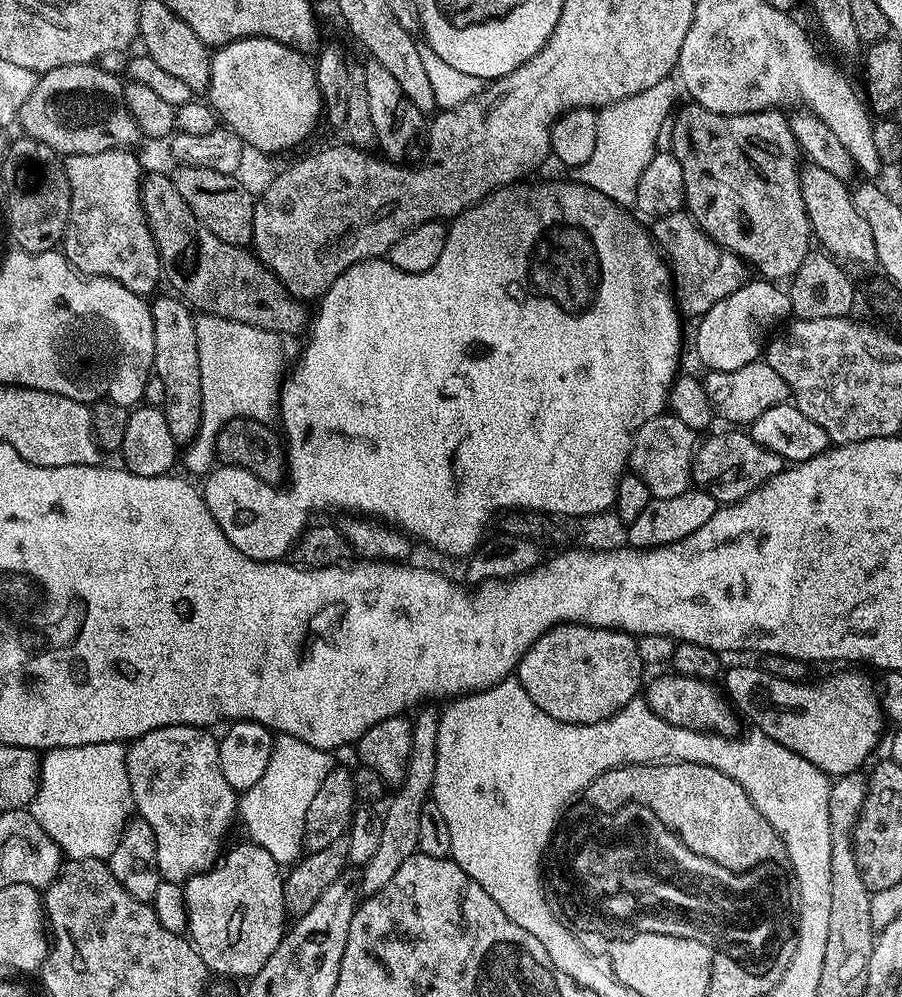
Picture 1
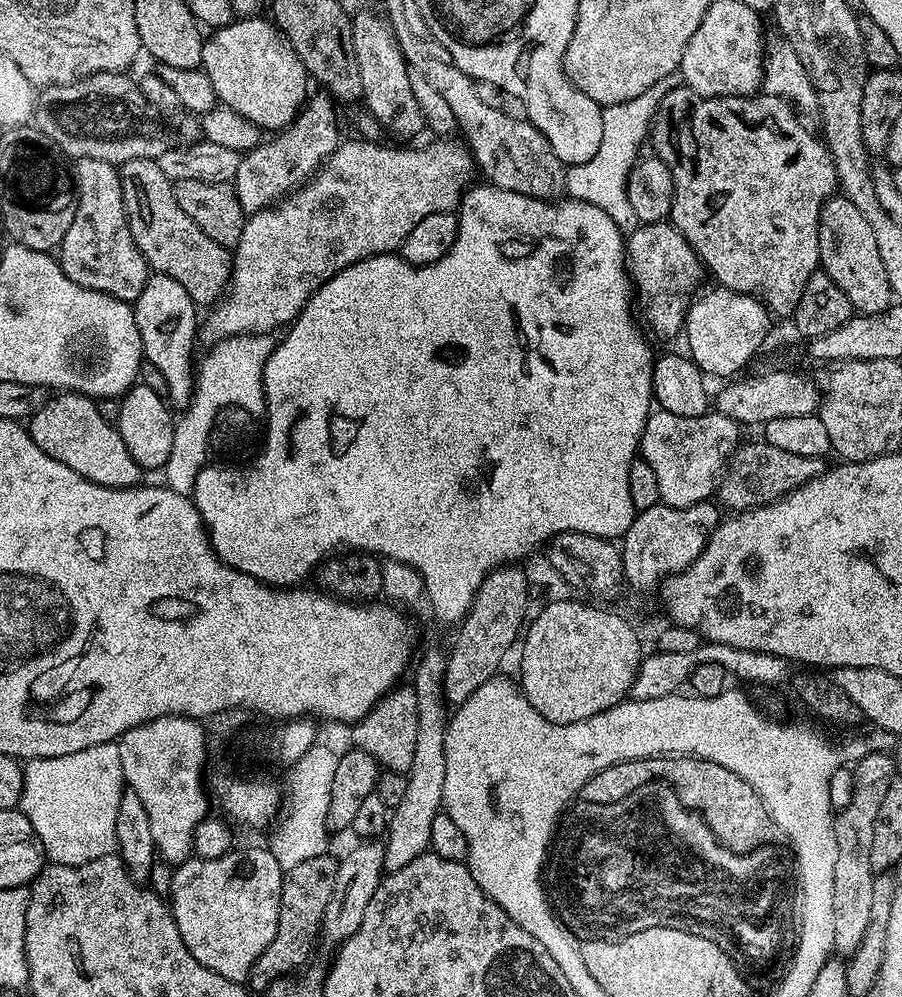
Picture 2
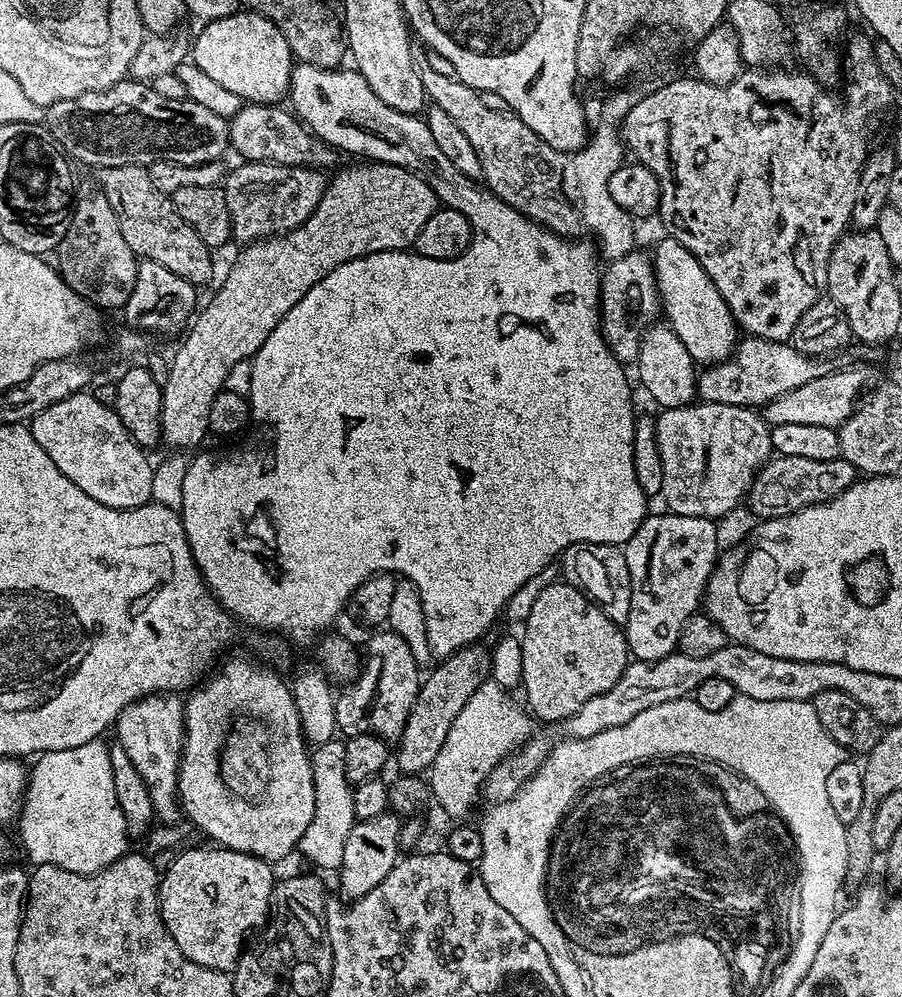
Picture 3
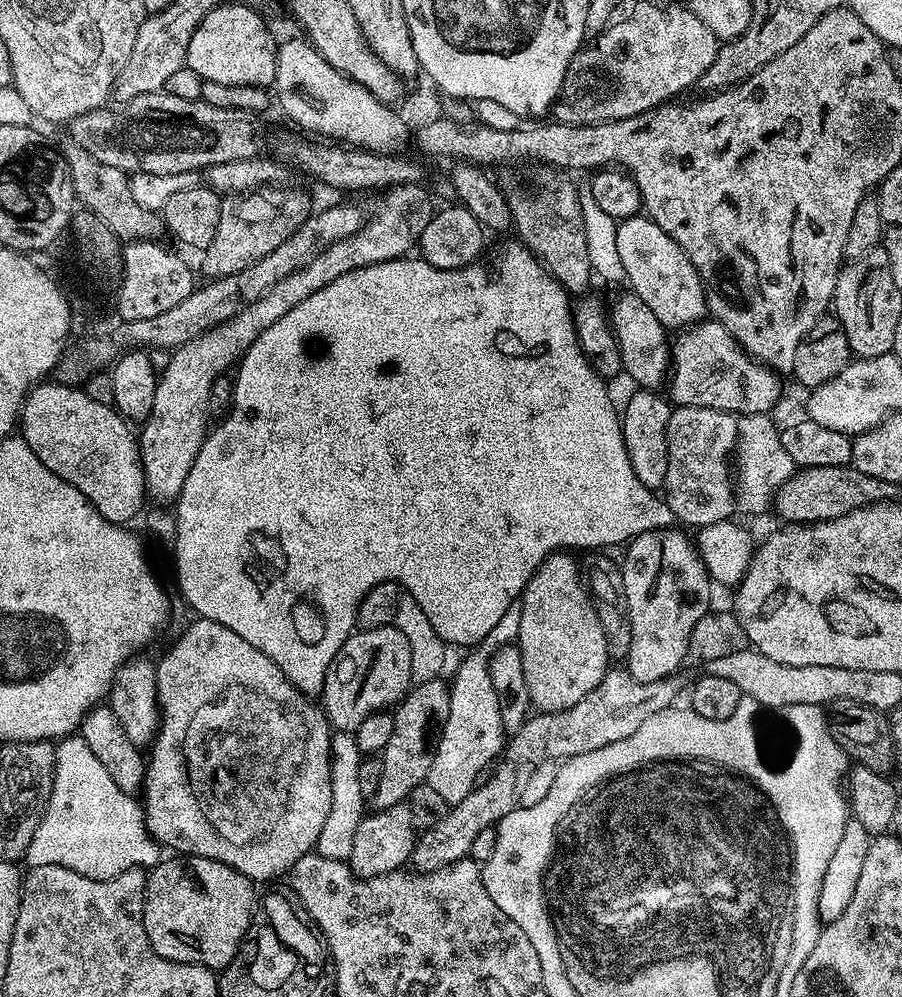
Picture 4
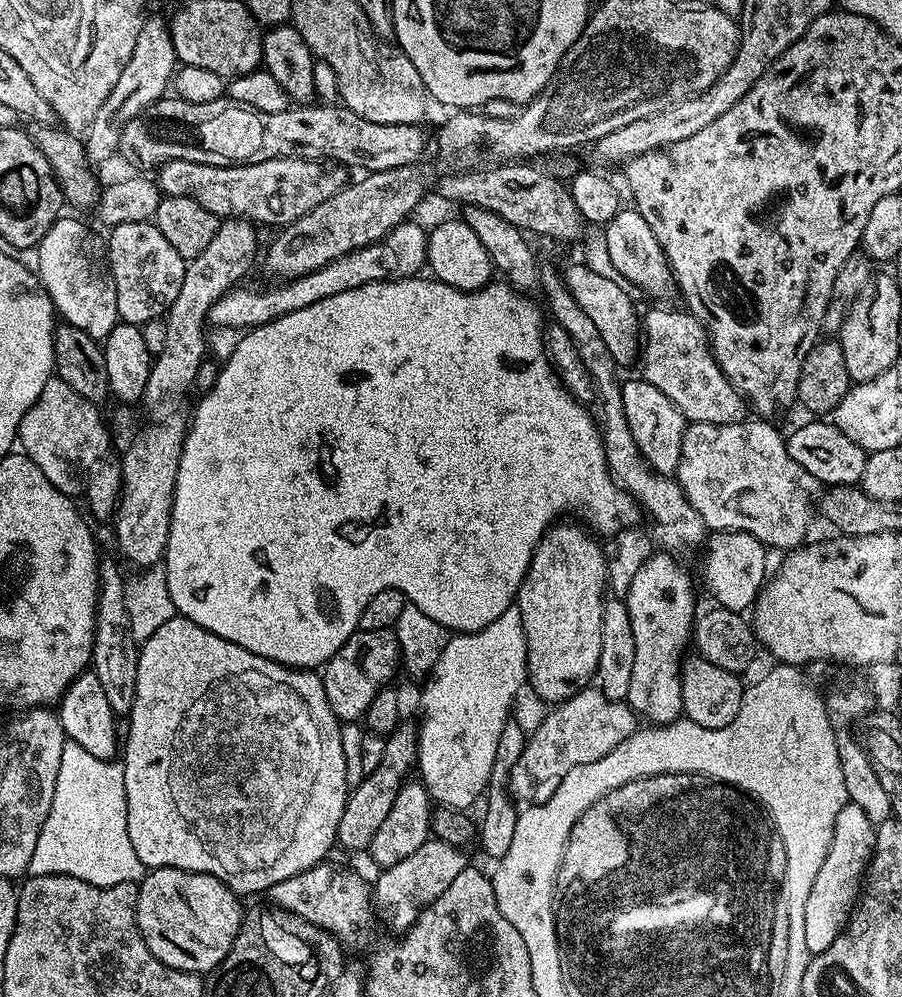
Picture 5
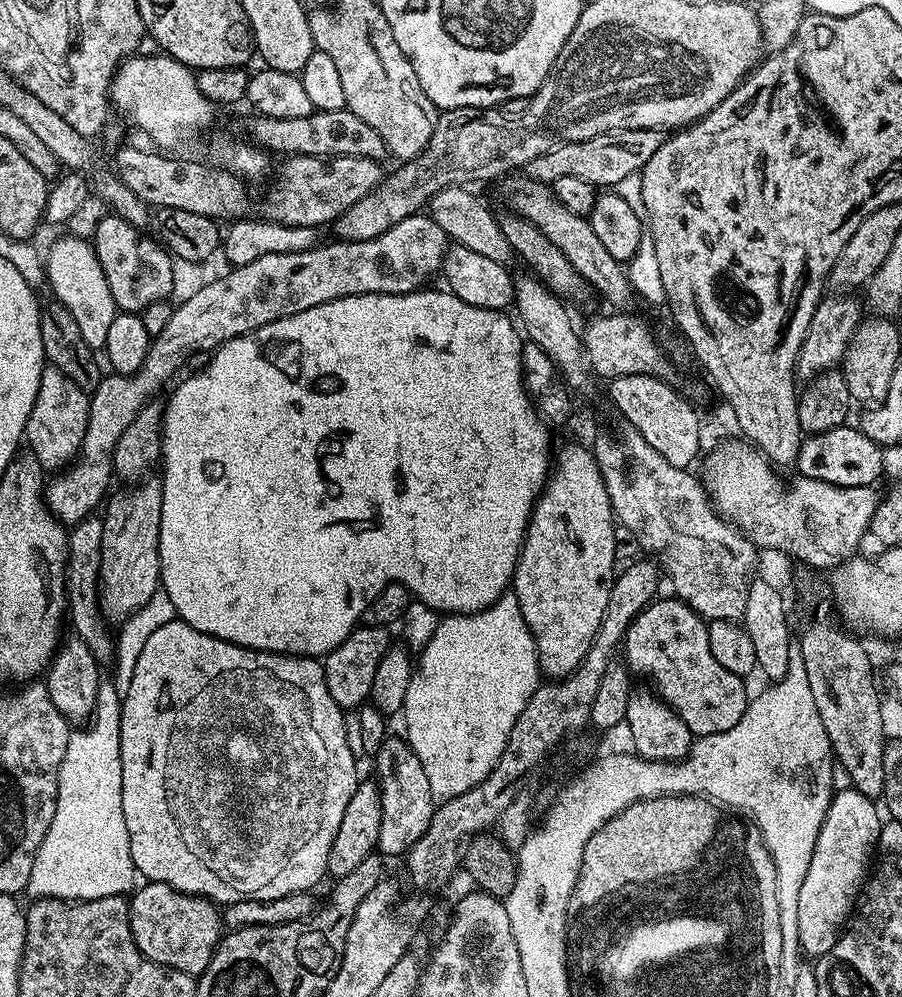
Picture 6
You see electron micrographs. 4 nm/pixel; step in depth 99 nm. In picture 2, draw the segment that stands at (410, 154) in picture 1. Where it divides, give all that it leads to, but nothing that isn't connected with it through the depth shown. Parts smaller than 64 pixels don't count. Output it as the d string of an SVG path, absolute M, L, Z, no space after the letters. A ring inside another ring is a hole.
M364 8L361 12L351 13L354 38L354 58L358 58L358 74L362 74L362 104L372 117L380 123L385 133L393 132L396 136L416 136L425 131L426 125L422 118L422 110L418 110L418 102L414 98L414 90L410 90L409 66L402 50L392 33L387 19L379 11L371 12Z

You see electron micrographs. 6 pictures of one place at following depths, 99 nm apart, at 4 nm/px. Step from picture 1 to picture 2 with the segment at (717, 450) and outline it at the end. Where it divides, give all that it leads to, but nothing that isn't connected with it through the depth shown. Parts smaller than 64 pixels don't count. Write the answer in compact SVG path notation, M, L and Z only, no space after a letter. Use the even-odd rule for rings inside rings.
M763 442L757 444L741 443L728 461L726 475L721 479L719 491L728 492L728 504L732 510L760 508L763 504L772 504L783 496L798 490L815 476L826 471L825 465L814 458L802 458L802 454L789 454L787 450L778 450Z

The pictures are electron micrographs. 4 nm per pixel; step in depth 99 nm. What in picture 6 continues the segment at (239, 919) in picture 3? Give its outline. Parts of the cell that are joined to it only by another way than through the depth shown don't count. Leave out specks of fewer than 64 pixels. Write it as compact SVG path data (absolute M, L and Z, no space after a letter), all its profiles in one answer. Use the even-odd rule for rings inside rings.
M144 882L131 893L130 930L138 950L159 964L199 978L215 954L222 937L222 912L212 901L174 890L162 882Z

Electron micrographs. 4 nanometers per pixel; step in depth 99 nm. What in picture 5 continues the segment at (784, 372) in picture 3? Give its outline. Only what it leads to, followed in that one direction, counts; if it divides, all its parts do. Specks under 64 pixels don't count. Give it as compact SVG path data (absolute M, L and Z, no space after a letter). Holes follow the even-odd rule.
M652 308L643 313L642 351L638 356L639 367L644 367L642 379L658 386L688 424L739 424L749 415L749 405L718 366L702 321L687 310L679 311Z

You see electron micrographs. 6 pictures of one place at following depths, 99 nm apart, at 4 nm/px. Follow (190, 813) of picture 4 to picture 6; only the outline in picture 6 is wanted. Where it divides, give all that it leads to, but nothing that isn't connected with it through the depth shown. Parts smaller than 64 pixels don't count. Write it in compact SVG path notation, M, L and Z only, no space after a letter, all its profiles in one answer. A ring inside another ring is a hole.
M175 618L158 628L146 641L142 654L134 667L134 678L131 679L130 692L122 700L122 722L120 723L120 757L122 758L122 818L126 818L126 830L130 834L130 858L134 858L134 866L137 873L145 881L162 882L179 892L185 892L191 896L202 896L212 901L217 906L227 906L234 902L246 902L247 900L277 900L286 898L295 892L308 892L319 882L325 879L328 871L328 855L330 846L334 842L334 834L338 834L338 825L342 823L342 814L346 814L346 806L354 794L358 783L356 776L356 764L358 757L350 750L350 742L346 738L346 722L344 721L345 709L330 698L330 690L326 686L324 666L319 659L311 656L285 656L278 652L255 652L253 648L243 648L237 644L226 642L222 638L214 638L210 634L202 634L202 630L194 630L194 626L187 624L185 620Z

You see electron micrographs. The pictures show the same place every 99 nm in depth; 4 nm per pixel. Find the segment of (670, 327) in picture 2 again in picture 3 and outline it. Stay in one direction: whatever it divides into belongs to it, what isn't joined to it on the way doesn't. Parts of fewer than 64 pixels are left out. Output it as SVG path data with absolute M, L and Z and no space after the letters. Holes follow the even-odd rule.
M647 251L627 252L622 258L611 261L607 267L600 277L600 331L608 341L609 350L621 364L628 366L638 356L640 337L646 328L644 316L652 320L662 312L656 275Z

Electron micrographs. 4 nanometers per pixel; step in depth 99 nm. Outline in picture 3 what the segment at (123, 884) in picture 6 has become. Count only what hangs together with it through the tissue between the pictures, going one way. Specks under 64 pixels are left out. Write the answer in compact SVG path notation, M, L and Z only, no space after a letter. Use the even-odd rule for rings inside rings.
M103 739L91 740L83 746L74 746L74 750L58 750L57 752L42 752L35 757L28 773L28 789L24 792L24 805L20 811L18 829L20 828L20 844L24 847L26 855L32 859L33 865L53 864L62 870L70 870L74 874L94 874L100 872L106 866L110 866L118 858L122 858L124 853L129 851L130 833L126 826L126 818L122 818L122 810L118 806L118 797L114 795L114 774L110 770L110 754L108 753L109 745Z

